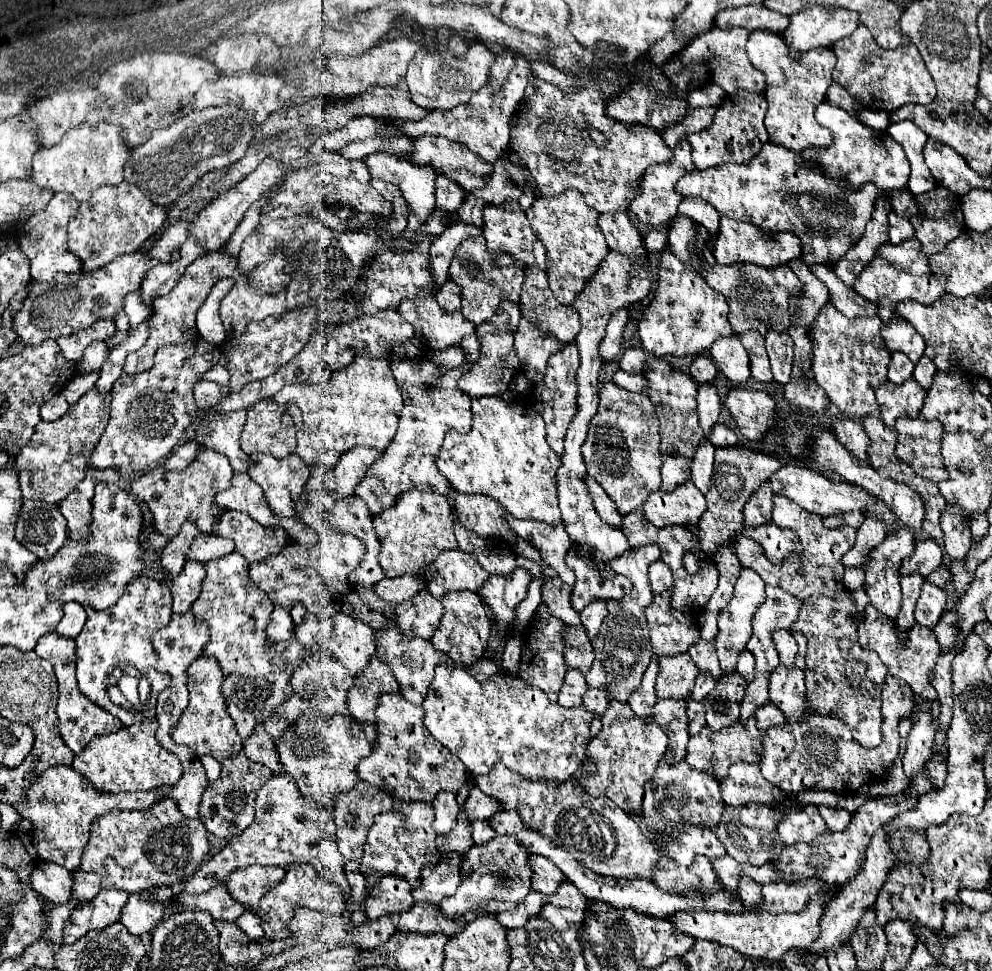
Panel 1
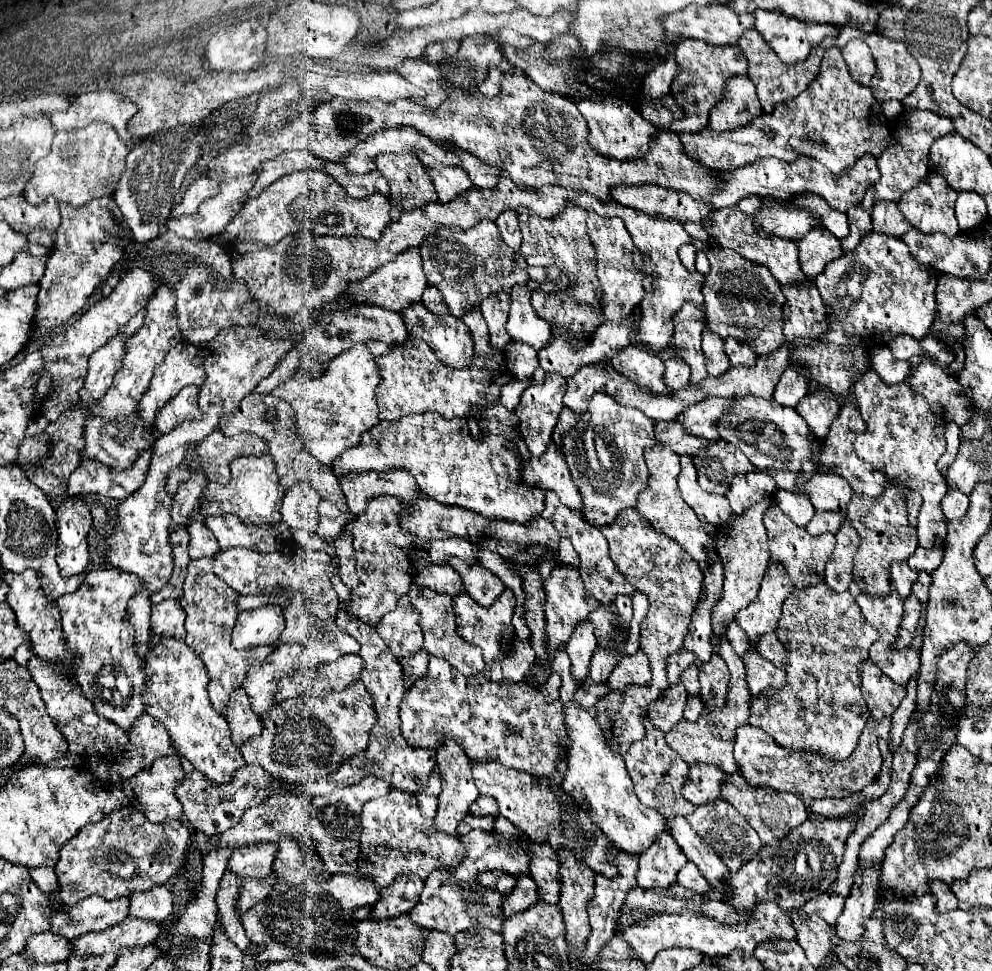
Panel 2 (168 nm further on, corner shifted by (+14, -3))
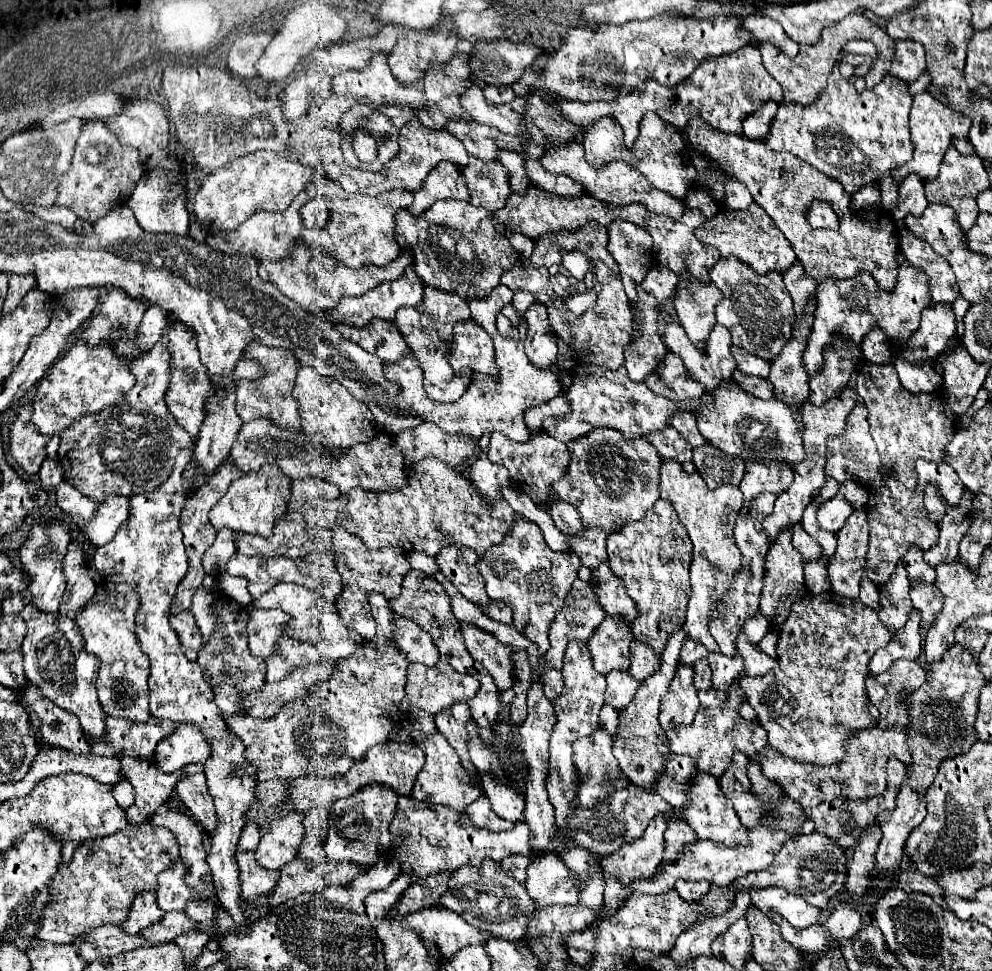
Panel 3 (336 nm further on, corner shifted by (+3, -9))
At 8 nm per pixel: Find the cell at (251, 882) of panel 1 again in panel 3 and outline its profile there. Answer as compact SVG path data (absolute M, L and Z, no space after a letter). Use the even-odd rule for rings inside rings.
M288 812L282 818L264 822L262 838L256 848L256 862L264 870L280 870L284 864L294 860L302 838L304 814L300 812Z

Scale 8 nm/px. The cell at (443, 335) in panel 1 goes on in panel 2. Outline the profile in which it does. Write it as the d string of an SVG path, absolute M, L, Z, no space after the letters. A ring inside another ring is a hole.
M413 304L413 306L405 308L405 312L401 312L401 314L403 314L403 320L405 320L409 336L425 340L431 346L431 350L435 352L435 356L445 366L451 366L451 368L467 368L467 366L471 366L471 358L475 354L473 336L469 332L469 328L463 324L461 318L455 318L453 314L435 316L425 306L421 306L421 304Z

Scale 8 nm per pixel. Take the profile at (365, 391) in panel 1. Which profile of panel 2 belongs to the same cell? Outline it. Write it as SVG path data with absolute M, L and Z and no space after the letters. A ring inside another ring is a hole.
M353 344L353 348L325 364L318 375L314 370L301 368L299 362L297 372L279 384L273 394L293 406L299 436L309 446L313 456L323 464L331 464L337 456L341 456L341 452L357 446L363 432L379 424L375 388L381 384L381 374L377 372L375 358L365 344Z

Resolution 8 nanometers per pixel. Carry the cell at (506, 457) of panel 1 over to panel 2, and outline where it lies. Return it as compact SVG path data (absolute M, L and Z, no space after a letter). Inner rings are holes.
M491 404L483 412L479 426L485 432L483 442L473 440L465 418L445 420L437 412L403 416L401 420L389 422L381 420L365 436L361 444L345 450L335 462L335 476L345 476L349 472L387 472L389 468L407 470L429 498L447 504L461 506L477 512L481 516L513 522L529 522L543 508L545 494L537 488L525 488L521 484L521 460L517 454L509 452L507 442L517 442L517 448L525 460L529 460L529 450L519 432L519 420L515 412L509 412L503 404Z

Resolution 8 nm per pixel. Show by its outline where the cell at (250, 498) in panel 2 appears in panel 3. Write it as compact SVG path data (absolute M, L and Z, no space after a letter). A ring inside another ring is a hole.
M266 464L258 472L246 472L228 486L228 492L216 502L216 506L210 508L208 518L216 530L230 528L236 532L270 538L274 524L288 512L288 498L292 494L290 484L292 480L274 464Z

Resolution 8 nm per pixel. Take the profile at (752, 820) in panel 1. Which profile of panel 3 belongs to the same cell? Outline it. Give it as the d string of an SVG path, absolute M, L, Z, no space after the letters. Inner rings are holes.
M698 772L692 782L690 794L692 794L692 802L684 806L684 816L692 826L692 830L698 834L698 838L720 842L724 846L748 846L748 828L742 826L740 820L736 818L736 810L732 802L726 798L726 794L722 792L716 776Z

